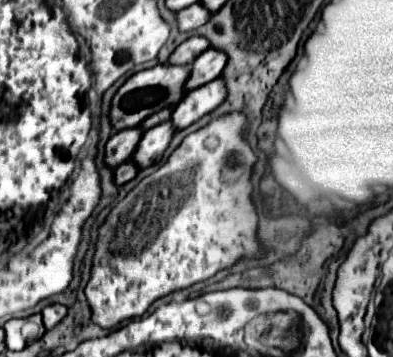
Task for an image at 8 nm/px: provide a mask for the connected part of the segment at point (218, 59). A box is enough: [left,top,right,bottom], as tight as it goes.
[187,48,227,90]

